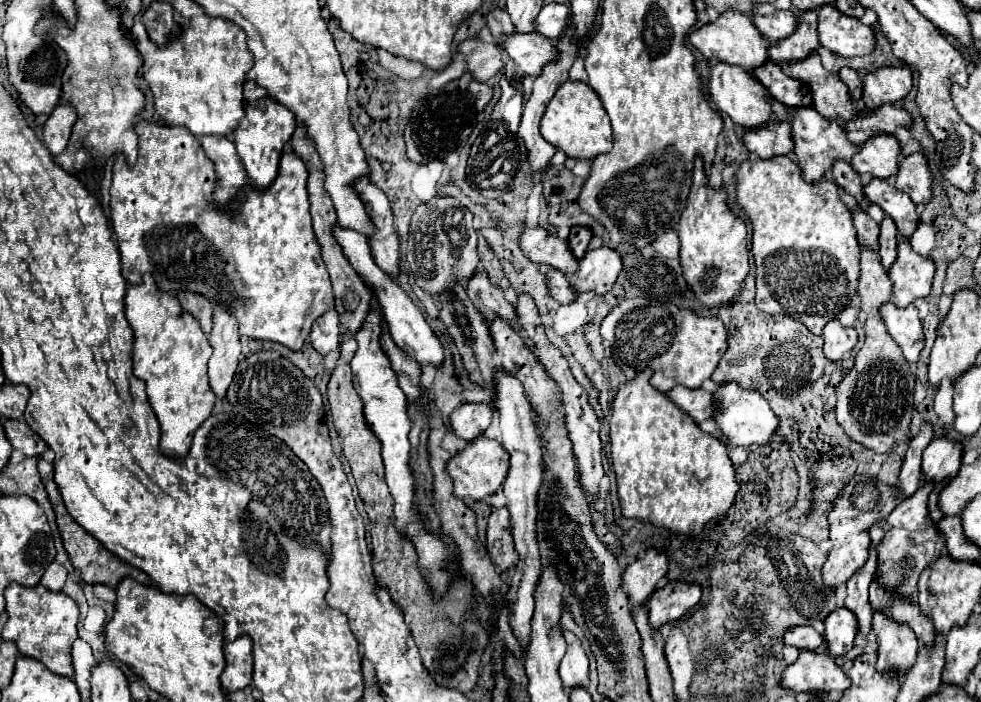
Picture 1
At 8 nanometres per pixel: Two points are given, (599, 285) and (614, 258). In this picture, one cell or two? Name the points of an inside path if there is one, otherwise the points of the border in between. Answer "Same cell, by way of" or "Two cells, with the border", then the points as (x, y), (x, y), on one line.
Same cell, by way of (602, 271)

